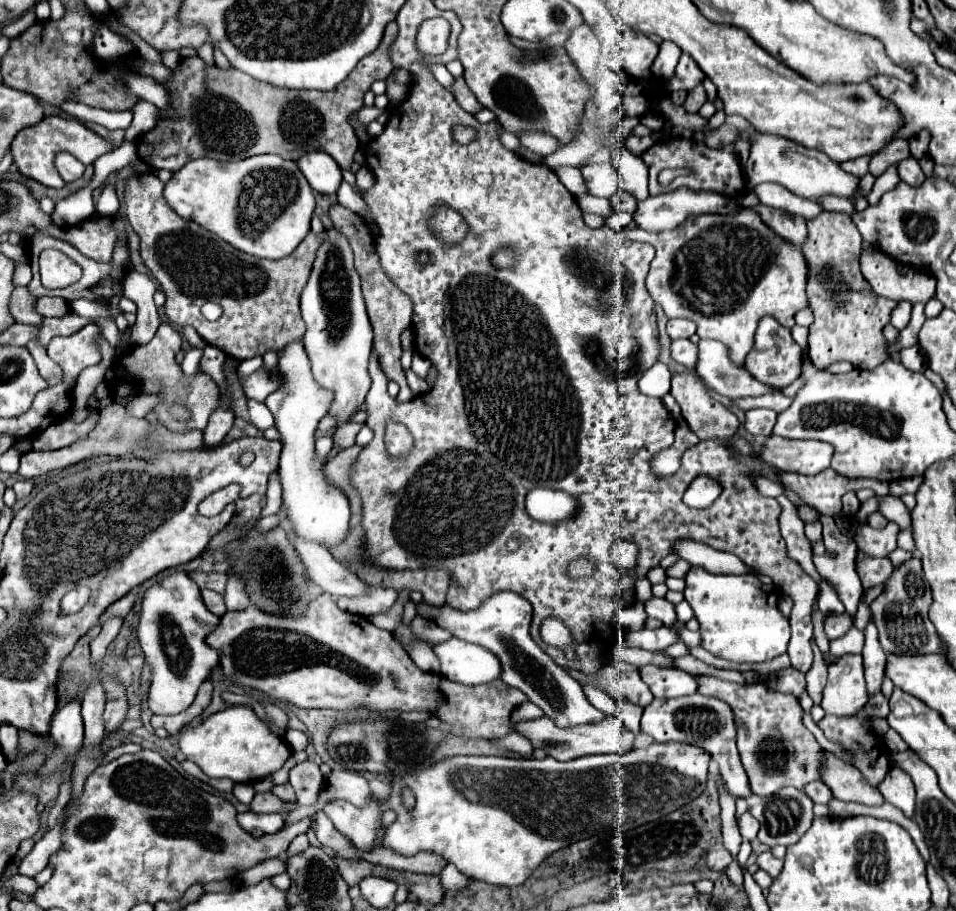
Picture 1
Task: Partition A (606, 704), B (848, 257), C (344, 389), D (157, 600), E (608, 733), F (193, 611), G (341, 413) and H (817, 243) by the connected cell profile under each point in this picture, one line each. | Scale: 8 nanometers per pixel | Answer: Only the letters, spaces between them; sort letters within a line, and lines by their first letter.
A
B H
C G
D F
E

